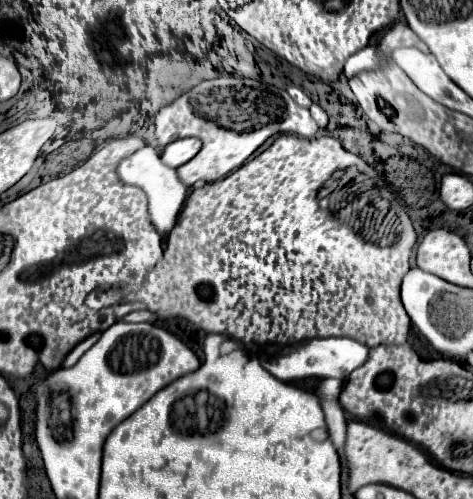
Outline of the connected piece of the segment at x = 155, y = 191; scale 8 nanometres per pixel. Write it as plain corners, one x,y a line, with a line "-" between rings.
144,146
142,150
134,152
132,156
124,158
118,166
118,174
122,178
122,182
126,184
134,184
138,188
142,188
150,200
148,204
148,210
150,210
150,218
152,218
152,224
158,228
158,234
164,238
170,234
180,210
182,210
182,204
186,200
186,194
188,194
188,188
178,180
176,176
176,170
174,168
166,168
166,164
162,164
160,156
156,154
156,150
152,146

